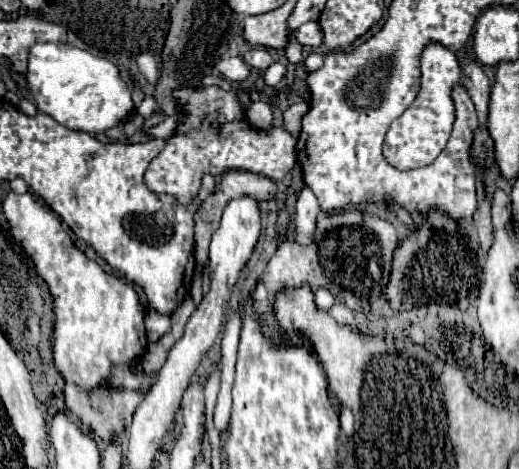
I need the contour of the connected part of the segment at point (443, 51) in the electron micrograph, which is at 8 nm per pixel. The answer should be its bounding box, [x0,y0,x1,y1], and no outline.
[383,41,461,171]

